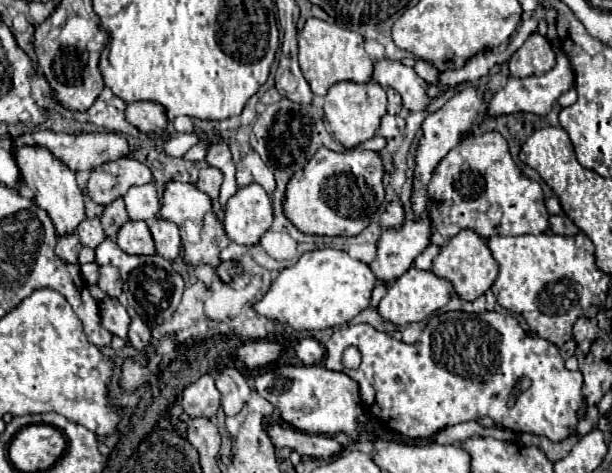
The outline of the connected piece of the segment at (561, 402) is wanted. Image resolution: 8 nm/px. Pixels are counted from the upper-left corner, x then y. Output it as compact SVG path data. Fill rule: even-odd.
M441 312L437 316L431 316L427 326L421 330L421 338L415 342L415 344L405 344L401 340L395 340L391 338L389 334L385 332L379 332L367 324L355 324L355 326L345 326L345 328L339 328L335 330L335 334L325 342L325 368L329 370L341 370L345 372L349 378L353 378L359 386L359 392L361 392L361 402L365 404L367 412L375 418L379 418L381 422L385 420L385 424L403 434L403 436L409 436L409 438L431 438L433 434L437 434L441 428L447 428L447 426L455 426L455 424L461 424L461 422L469 422L469 420L479 420L483 416L491 416L495 418L497 416L497 428L499 430L513 430L513 432L527 432L527 434L535 434L535 436L545 436L553 442L561 442L565 436L571 436L575 430L577 430L577 424L579 424L579 410L585 406L585 398L581 394L581 388L583 388L583 374L581 372L571 372L565 368L565 362L559 354L559 348L541 338L541 336L529 336L527 330L521 328L521 324L517 322L517 318L513 318L511 314L501 314L501 312L481 312L481 314L467 314L467 312ZM347 346L357 346L361 350L361 364L359 368L355 370L347 370L343 368L341 364L341 352L347 348ZM521 378L529 378L531 380L531 386L527 390L523 390L517 398L515 398L515 404L509 406L509 398L511 398L511 392L515 390L517 382Z

